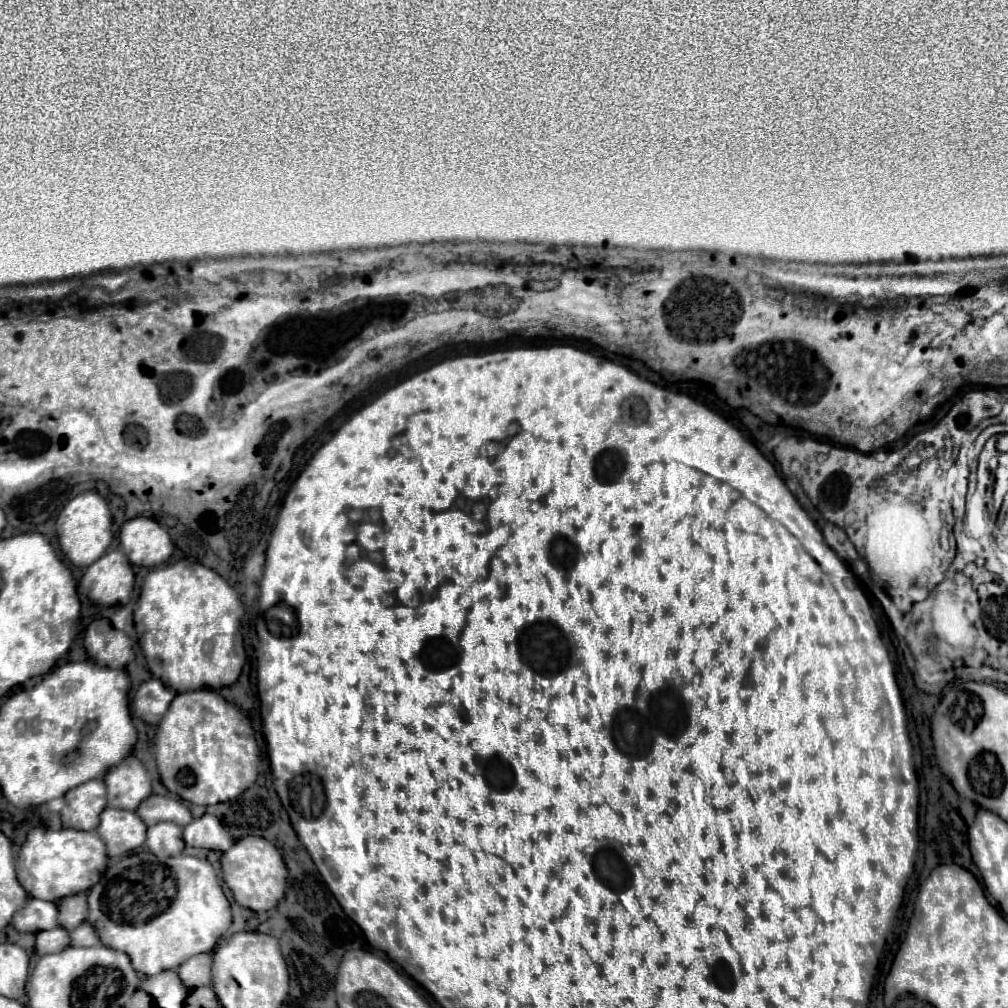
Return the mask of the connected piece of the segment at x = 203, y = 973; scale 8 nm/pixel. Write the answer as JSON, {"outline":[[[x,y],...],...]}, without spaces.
{"outline":[[[196,954],[178,968],[178,976],[188,990],[194,990],[198,986],[208,986],[212,982],[210,968],[212,968],[212,954]]]}

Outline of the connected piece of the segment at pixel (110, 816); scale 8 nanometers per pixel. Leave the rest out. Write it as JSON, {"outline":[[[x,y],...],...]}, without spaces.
{"outline":[[[106,808],[96,828],[98,836],[106,842],[108,856],[120,856],[140,848],[146,840],[146,824],[136,812]]]}

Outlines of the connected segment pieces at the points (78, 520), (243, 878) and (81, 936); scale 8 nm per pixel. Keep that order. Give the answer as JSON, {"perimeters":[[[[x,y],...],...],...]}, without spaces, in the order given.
{"perimeters":[[[[82,492],[76,498],[72,498],[60,512],[56,530],[58,530],[60,548],[74,566],[90,566],[90,562],[96,562],[108,550],[114,537],[108,504],[98,492]]],[[[246,836],[246,838],[238,840],[228,852],[224,852],[222,872],[224,872],[224,882],[228,884],[228,888],[234,894],[234,900],[240,906],[250,908],[254,912],[266,912],[266,910],[274,908],[284,896],[288,868],[280,856],[280,852],[276,850],[276,846],[272,842],[268,842],[266,838]]],[[[82,922],[78,928],[74,928],[70,932],[70,938],[72,938],[74,946],[98,946],[100,944],[96,930],[88,922]]]]}

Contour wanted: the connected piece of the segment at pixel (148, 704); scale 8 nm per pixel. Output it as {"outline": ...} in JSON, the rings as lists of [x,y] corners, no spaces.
{"outline":[[[150,678],[138,688],[134,696],[134,714],[148,724],[158,724],[174,696],[176,692],[170,690],[168,686],[164,688],[162,680]]]}

